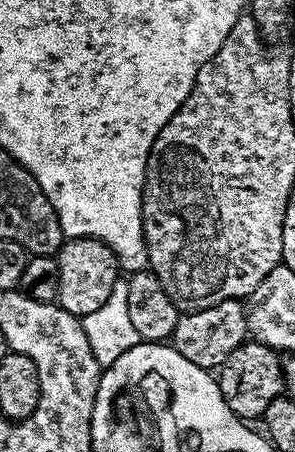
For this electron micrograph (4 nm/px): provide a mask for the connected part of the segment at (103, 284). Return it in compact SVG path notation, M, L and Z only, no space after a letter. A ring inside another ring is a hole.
M71 237L63 240L62 248L57 250L58 259L58 300L64 311L76 318L92 315L112 295L112 287L120 280L118 256L102 241L95 237Z

